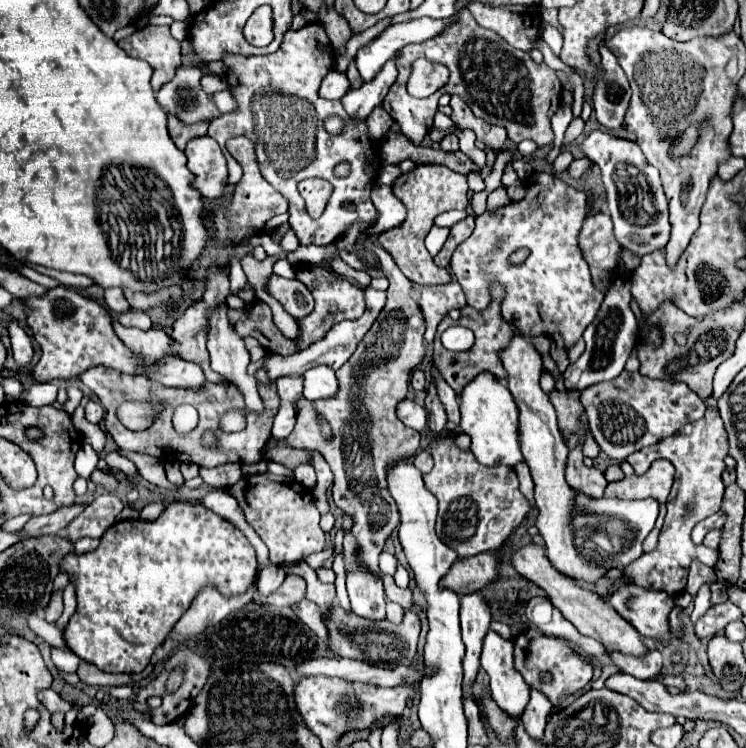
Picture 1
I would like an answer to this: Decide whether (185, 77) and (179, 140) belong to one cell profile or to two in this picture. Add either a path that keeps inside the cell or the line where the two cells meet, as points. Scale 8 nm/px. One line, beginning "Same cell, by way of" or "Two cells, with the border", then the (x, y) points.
Two cells, with the border (167, 113), (175, 114), (178, 118), (180, 118), (182, 122), (187, 123), (209, 121)

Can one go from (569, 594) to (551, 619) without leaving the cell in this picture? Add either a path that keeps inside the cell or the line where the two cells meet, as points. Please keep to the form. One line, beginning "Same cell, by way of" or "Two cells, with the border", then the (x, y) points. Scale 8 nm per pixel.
Two cells, with the border (558, 610), (566, 620), (569, 620), (576, 627), (580, 634), (600, 641), (607, 650), (607, 653)

